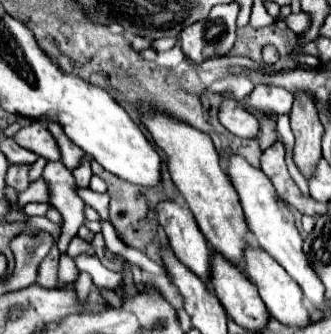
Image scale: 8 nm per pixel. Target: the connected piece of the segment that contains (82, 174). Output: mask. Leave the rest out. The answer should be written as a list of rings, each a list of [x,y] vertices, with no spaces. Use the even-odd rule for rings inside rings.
[[[85,155],[79,163],[79,167],[73,169],[73,177],[77,181],[79,187],[87,187],[89,185],[89,179],[91,179],[91,157]]]

